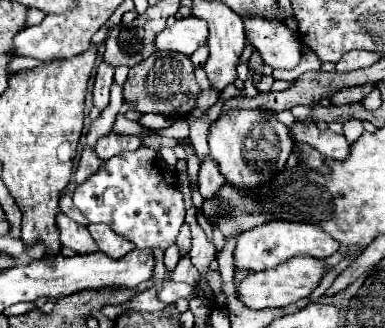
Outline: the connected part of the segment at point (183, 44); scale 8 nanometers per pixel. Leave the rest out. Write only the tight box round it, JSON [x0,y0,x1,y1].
[155,16,209,56]

